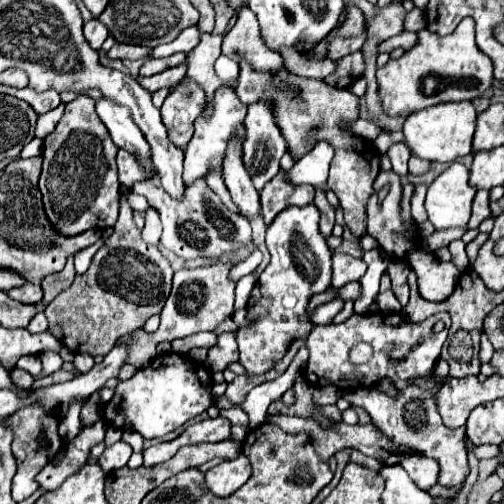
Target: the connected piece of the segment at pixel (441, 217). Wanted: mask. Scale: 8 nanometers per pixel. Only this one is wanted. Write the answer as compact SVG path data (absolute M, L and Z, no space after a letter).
M454 162L446 172L442 172L430 186L426 196L428 220L436 230L444 228L466 228L470 220L470 206L476 194L476 188L468 182L470 170Z

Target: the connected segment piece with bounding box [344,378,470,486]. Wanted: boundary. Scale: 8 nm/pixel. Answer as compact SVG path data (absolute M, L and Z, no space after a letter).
M416 378L410 380L410 384L400 390L396 396L376 392L376 388L356 388L356 390L346 390L344 398L352 406L362 406L372 422L396 444L406 444L414 448L416 452L434 458L440 464L440 478L438 484L442 486L460 486L470 468L468 468L468 448L466 448L466 428L460 426L456 430L446 428L442 424L442 418L436 408L436 392L434 390L424 390L416 384Z

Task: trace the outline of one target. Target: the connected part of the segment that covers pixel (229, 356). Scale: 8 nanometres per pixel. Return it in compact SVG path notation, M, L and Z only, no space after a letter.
M220 334L218 344L208 350L208 358L204 366L210 372L224 372L230 362L238 360L238 344L234 334Z

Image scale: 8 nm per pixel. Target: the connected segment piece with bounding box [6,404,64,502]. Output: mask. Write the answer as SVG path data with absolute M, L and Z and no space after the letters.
M32 404L26 408L20 408L16 414L6 418L6 424L14 430L14 442L12 442L12 454L18 464L18 472L12 482L12 498L16 502L22 502L32 492L38 490L38 484L34 482L34 476L62 450L64 440L58 434L60 420L52 414L48 414L40 404Z

